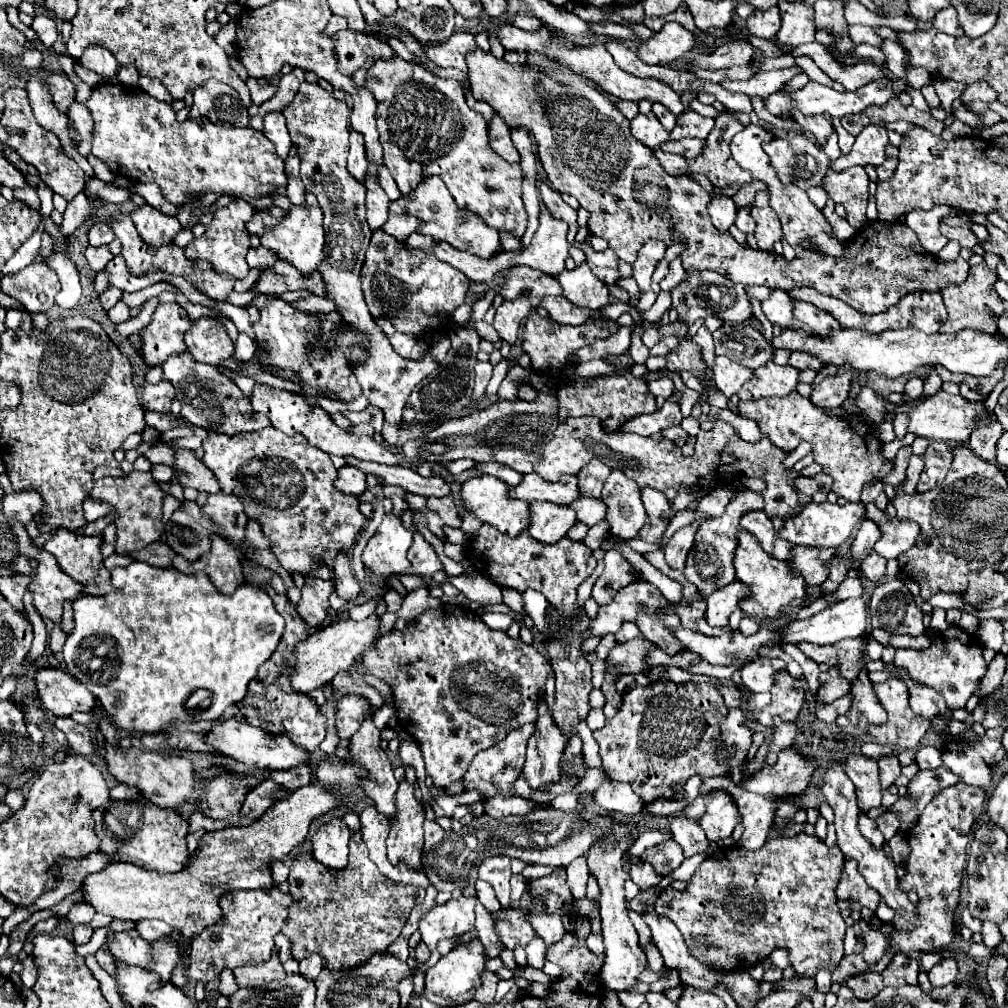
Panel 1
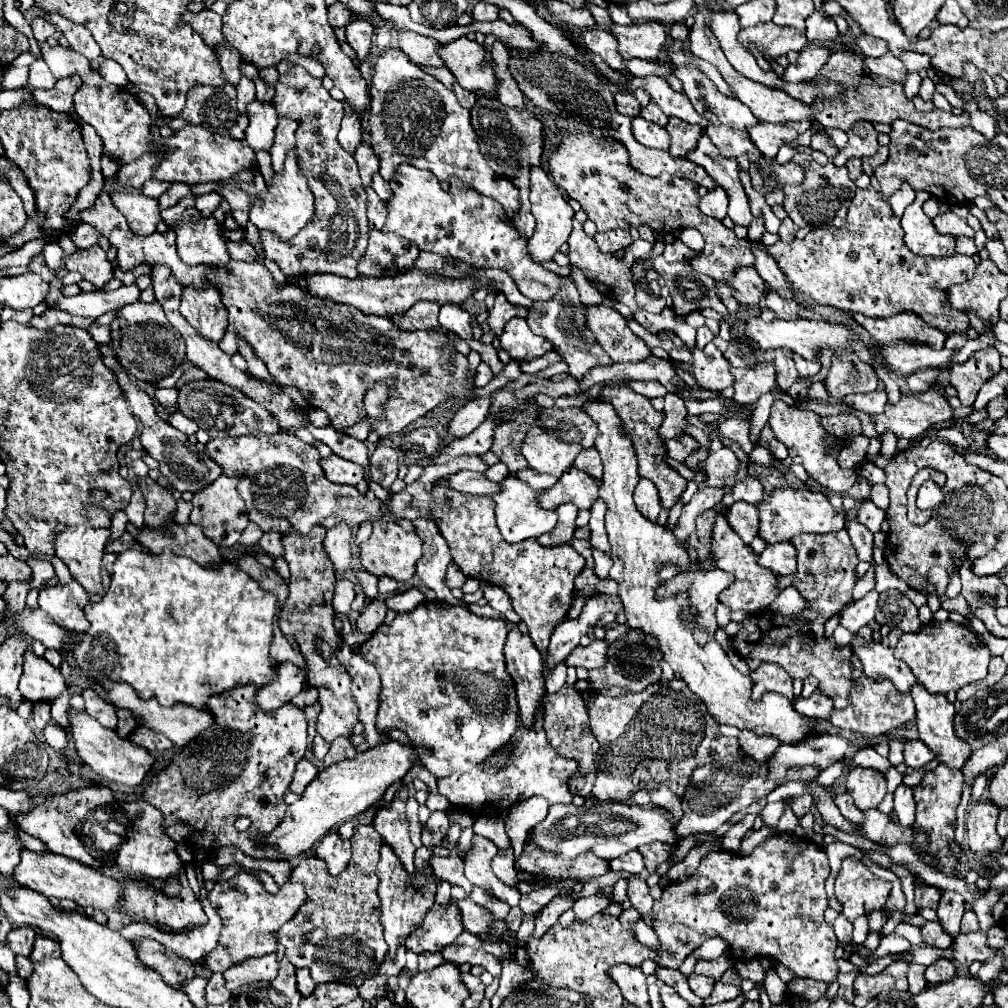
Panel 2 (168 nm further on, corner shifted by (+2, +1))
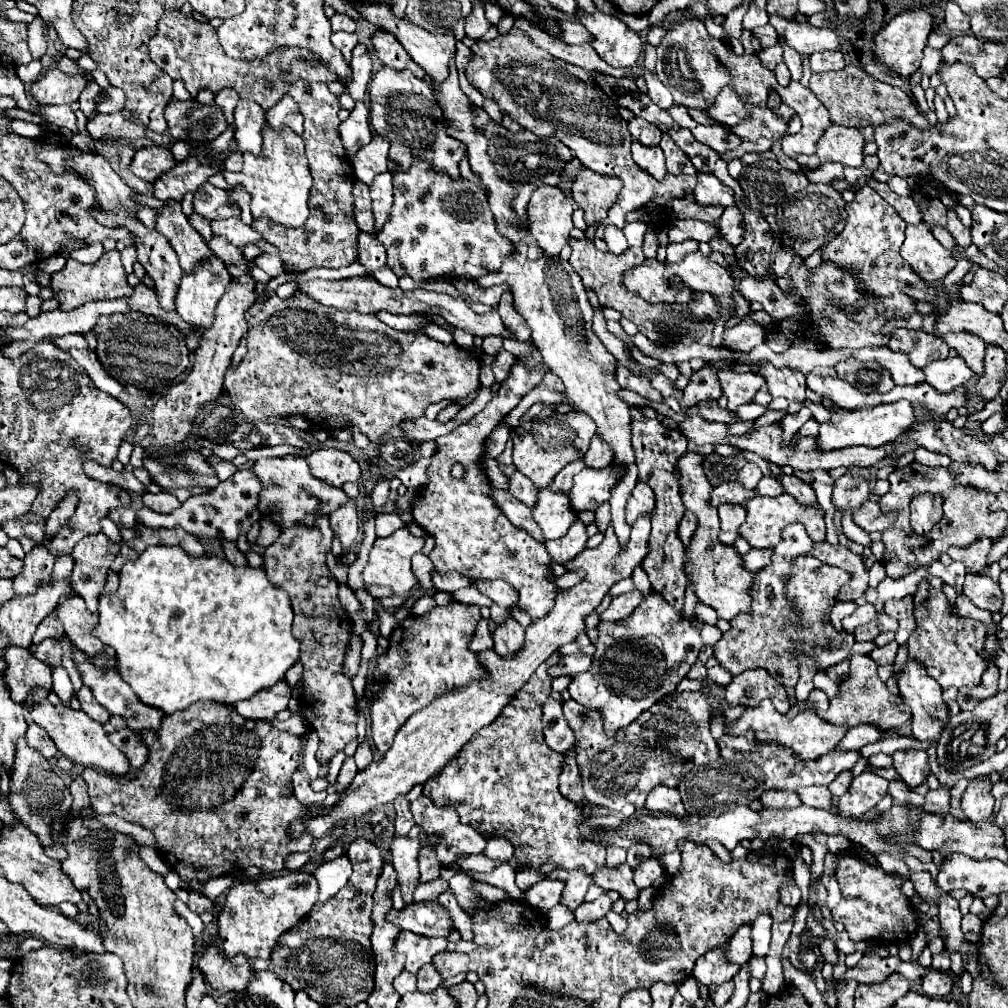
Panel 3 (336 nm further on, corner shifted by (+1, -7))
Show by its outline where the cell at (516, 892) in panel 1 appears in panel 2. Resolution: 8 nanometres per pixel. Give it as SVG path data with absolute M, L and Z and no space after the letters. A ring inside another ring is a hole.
M512 848L510 850L500 850L500 854L492 860L494 874L498 874L498 878L509 886L516 886L519 881L514 860L515 856L512 854Z

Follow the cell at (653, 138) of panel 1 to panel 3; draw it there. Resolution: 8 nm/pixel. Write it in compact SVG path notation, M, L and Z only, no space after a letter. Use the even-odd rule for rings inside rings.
M633 140L633 148L631 148L631 156L635 160L635 164L639 168L643 168L647 174L655 176L655 180L663 180L663 176L667 174L665 168L665 156L659 150L659 146L643 146L637 140Z

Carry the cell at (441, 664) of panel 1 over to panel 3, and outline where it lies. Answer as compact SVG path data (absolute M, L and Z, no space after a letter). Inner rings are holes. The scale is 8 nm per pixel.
M453 600L449 606L435 606L423 616L409 616L399 622L389 638L387 652L377 660L373 672L373 678L387 678L385 688L371 704L371 738L381 754L391 746L399 724L431 704L435 696L487 676L485 668L477 662L477 654L469 650L469 638L479 620L479 606Z

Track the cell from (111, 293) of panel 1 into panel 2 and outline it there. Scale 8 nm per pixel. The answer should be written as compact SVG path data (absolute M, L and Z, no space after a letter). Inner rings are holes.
M130 284L120 286L114 292L80 292L78 296L72 298L58 298L56 308L86 318L98 318L110 310L120 310L128 304L134 304L138 296L140 296L138 286Z

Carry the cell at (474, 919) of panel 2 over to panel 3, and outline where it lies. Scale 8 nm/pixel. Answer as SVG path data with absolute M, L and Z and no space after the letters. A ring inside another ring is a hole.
M437 902L409 904L403 910L387 912L387 922L401 930L409 930L421 936L449 936L453 922L443 906Z

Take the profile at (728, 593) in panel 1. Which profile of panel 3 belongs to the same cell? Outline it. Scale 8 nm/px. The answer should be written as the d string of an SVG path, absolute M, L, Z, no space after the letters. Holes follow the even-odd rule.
M653 592L647 598L643 598L643 602L633 610L633 614L627 620L615 620L615 622L599 620L597 624L599 638L595 640L597 650L593 654L593 664L587 672L573 674L567 690L571 698L581 706L599 710L603 716L603 728L607 736L615 736L617 730L629 726L641 712L649 710L655 702L661 702L665 696L677 690L677 684L685 678L703 646L703 640L699 636L701 628L703 622L695 620L695 624L689 624L683 612L675 612L675 608L671 608L663 600L663 596Z

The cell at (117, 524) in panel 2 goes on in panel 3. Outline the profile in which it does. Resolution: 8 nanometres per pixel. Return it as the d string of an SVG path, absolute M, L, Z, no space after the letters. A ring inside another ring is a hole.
M117 508L117 510L111 510L109 512L109 518L121 526L121 528L129 528L135 524L135 512L131 508Z

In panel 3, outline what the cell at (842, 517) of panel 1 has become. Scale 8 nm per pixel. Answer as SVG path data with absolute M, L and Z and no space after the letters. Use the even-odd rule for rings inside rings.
M781 494L777 498L755 496L753 500L745 502L745 510L747 510L747 520L739 528L739 536L743 536L751 544L751 548L773 548L781 540L781 530L793 522L801 522L807 528L807 534L811 540L815 540L815 542L825 540L825 520L823 520L825 514L823 514L823 510L819 506L805 508L789 494Z

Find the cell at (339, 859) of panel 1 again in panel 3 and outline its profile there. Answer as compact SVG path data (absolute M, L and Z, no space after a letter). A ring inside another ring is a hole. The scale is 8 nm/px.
M339 856L335 860L329 860L317 866L313 872L313 878L319 884L319 900L325 902L333 898L347 884L349 876L351 876L351 864L347 856Z

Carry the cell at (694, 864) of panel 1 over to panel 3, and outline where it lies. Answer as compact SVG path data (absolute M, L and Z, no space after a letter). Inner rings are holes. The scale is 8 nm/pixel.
M621 864L621 866L615 866L615 868L603 866L591 878L603 890L619 892L623 900L635 900L639 896L639 888L633 882L633 870L627 864Z

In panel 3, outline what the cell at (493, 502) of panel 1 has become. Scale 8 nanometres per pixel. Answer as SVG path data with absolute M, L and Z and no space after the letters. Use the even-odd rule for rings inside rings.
M543 488L539 492L539 502L533 508L533 518L539 522L543 536L547 540L563 538L569 524L577 520L577 512L571 512L571 500L565 492L551 492Z

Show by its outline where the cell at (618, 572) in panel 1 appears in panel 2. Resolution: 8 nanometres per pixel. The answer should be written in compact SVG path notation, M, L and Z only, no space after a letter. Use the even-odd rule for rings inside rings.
M592 550L592 556L594 556L594 562L596 562L596 568L594 568L594 572L596 572L596 576L598 578L608 578L608 572L610 572L610 564L612 564L612 560L610 560L610 556L608 554L604 554L602 550Z

